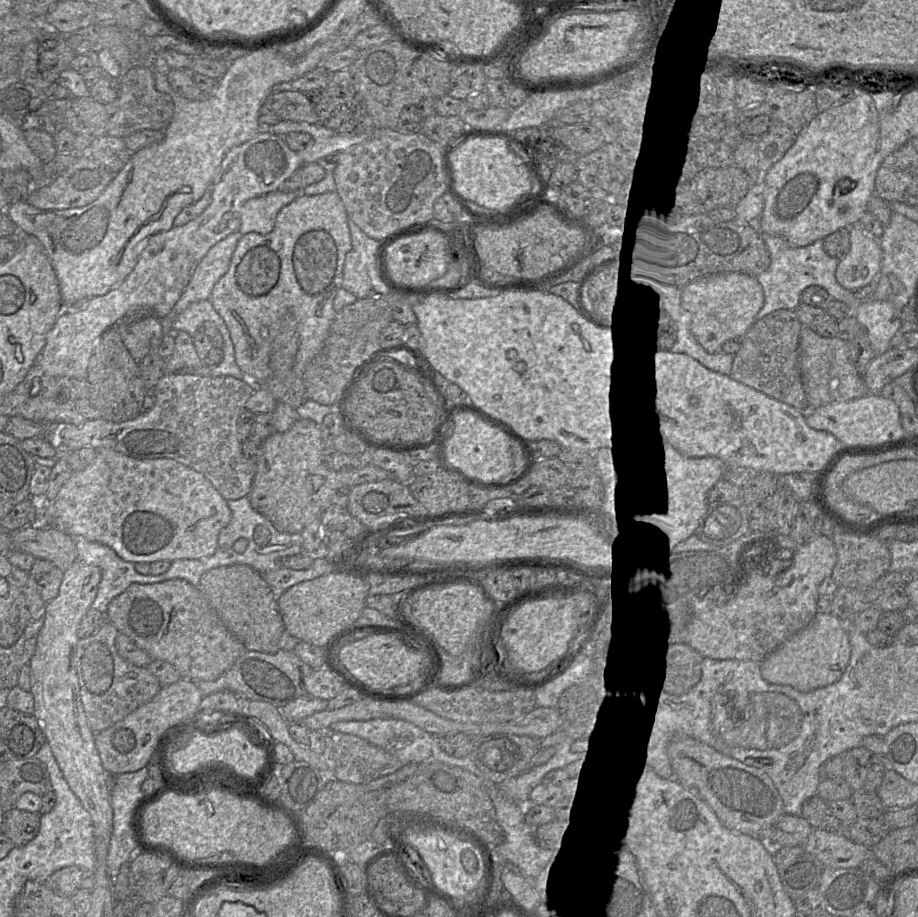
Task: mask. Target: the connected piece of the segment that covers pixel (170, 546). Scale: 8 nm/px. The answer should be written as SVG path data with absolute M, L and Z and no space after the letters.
M99 448L94 461L81 471L74 471L70 478L59 490L57 496L46 506L45 516L48 518L48 527L57 527L72 537L83 537L89 541L98 542L112 548L123 560L139 563L153 563L164 560L173 562L182 559L200 559L210 557L218 549L220 531L231 521L232 513L227 500L216 490L212 483L200 472L177 462L174 459L136 459L111 448Z

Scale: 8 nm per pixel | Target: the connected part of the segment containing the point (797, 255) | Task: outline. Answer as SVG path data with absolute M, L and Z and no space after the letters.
M762 234L771 255L771 264L763 273L756 276L764 292L764 304L756 315L756 321L773 311L797 309L803 303L803 291L810 285L826 289L830 299L841 301L853 310L863 301L858 300L852 291L843 288L835 278L838 259L830 256L824 249L823 241L817 240L804 247L793 247L783 237Z

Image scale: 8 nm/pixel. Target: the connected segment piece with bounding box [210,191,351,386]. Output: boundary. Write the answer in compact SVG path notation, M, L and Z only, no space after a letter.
M336 191L318 195L300 193L279 211L270 233L248 233L238 241L229 269L214 285L210 301L229 329L237 365L255 386L264 385L270 377L272 343L281 332L281 320L286 313L294 315L299 333L299 348L294 361L297 376L303 377L309 363L322 350L336 316L334 298L342 287L344 262L350 249L348 213Z

